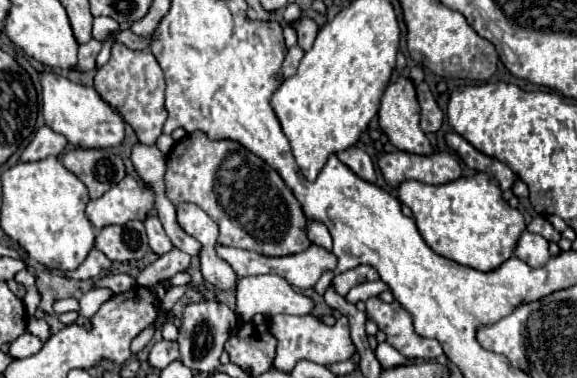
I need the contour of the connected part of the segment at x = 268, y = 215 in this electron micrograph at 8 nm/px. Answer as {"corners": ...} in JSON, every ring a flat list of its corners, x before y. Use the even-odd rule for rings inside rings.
{"corners":[[194,131,172,147,166,165,164,181,168,199,174,205,190,201,202,207,220,227,220,245,232,245,268,257,292,255,310,247,304,233,306,217,288,185,278,171,240,143,228,139,212,141,206,133]]}

